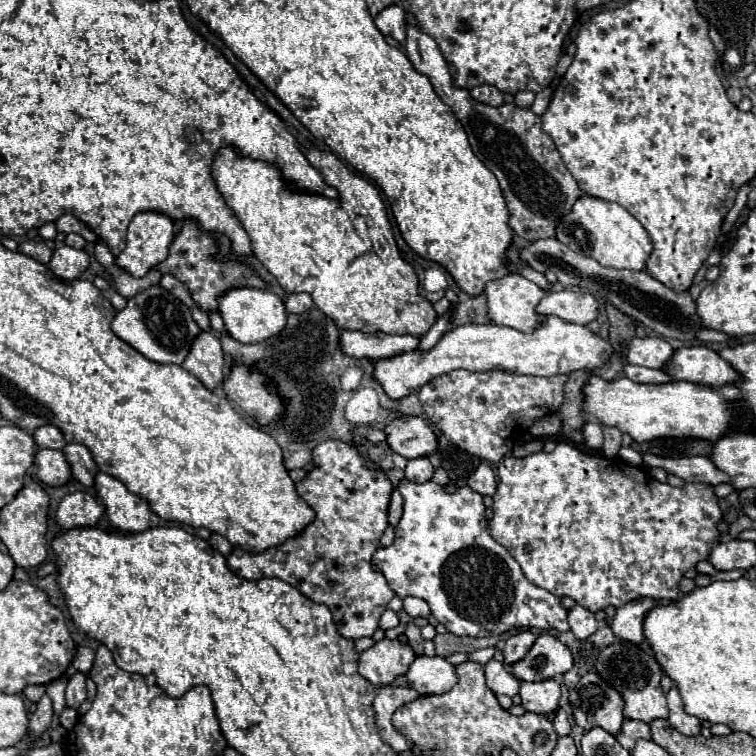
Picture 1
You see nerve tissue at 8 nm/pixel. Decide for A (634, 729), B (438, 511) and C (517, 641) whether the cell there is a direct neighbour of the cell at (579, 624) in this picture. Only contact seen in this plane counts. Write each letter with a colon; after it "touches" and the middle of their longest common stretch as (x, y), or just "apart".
A: apart
B: touches (567, 620)
C: apart

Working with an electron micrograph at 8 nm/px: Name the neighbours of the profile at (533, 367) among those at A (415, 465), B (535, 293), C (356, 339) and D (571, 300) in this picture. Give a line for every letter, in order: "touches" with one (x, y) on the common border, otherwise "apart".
A: apart
B: touches (518, 329)
C: touches (396, 354)
D: touches (567, 320)

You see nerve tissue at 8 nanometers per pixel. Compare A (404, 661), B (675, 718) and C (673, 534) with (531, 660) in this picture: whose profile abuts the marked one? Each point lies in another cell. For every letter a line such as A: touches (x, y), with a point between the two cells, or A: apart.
A: apart
B: apart
C: apart

